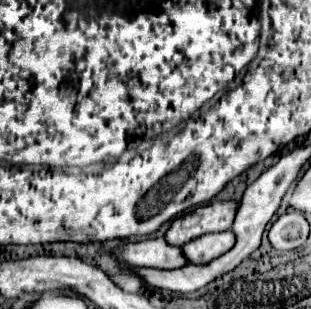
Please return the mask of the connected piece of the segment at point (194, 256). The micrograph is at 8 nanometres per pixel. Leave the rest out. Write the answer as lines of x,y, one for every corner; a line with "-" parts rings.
222,231
222,233
208,233
198,239
188,241
182,247
182,253
188,263
192,265
206,265
214,261
216,257
224,255
228,249
232,249
232,243
236,239
232,237
232,231

